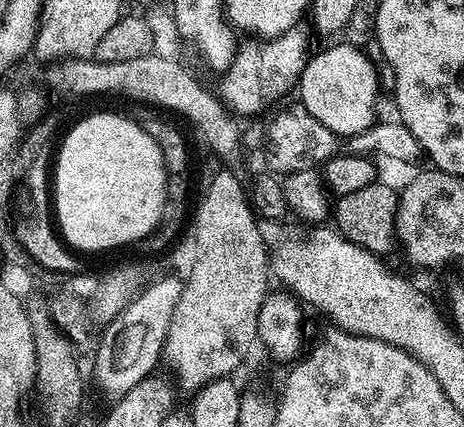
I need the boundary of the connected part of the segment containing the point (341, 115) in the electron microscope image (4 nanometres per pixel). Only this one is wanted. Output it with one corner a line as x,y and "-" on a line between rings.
332,45
322,50
317,57
316,54
309,56
304,74
298,82
298,101
337,138
347,139
377,123
376,92
379,89
376,69
362,50
352,45

